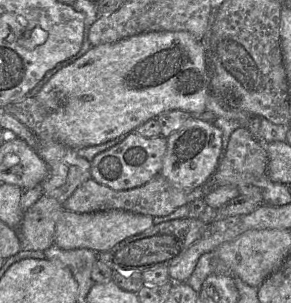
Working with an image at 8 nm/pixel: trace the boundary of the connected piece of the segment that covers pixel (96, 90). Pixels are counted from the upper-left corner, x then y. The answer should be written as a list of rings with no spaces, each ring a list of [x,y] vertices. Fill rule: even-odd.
[[[152,31],[133,35],[114,43],[101,44],[91,47],[83,56],[59,70],[39,90],[35,97],[43,107],[56,133],[56,139],[72,149],[78,150],[88,146],[100,145],[123,134],[133,132],[139,125],[149,119],[158,117],[161,113],[179,109],[197,117],[206,110],[206,100],[210,94],[207,72],[207,55],[201,44],[187,31]]]

